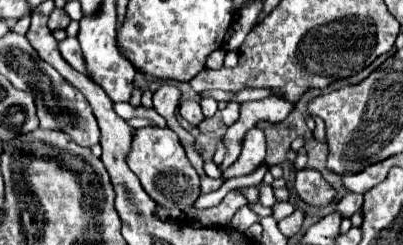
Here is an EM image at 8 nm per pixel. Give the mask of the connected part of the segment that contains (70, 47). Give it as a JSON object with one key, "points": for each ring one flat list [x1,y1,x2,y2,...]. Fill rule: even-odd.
{"points":[[65,37,63,41,59,41,59,51,61,51,61,57,77,71,85,73,85,65,83,65,83,55,81,55,81,49,79,49,79,41,73,37]]}

